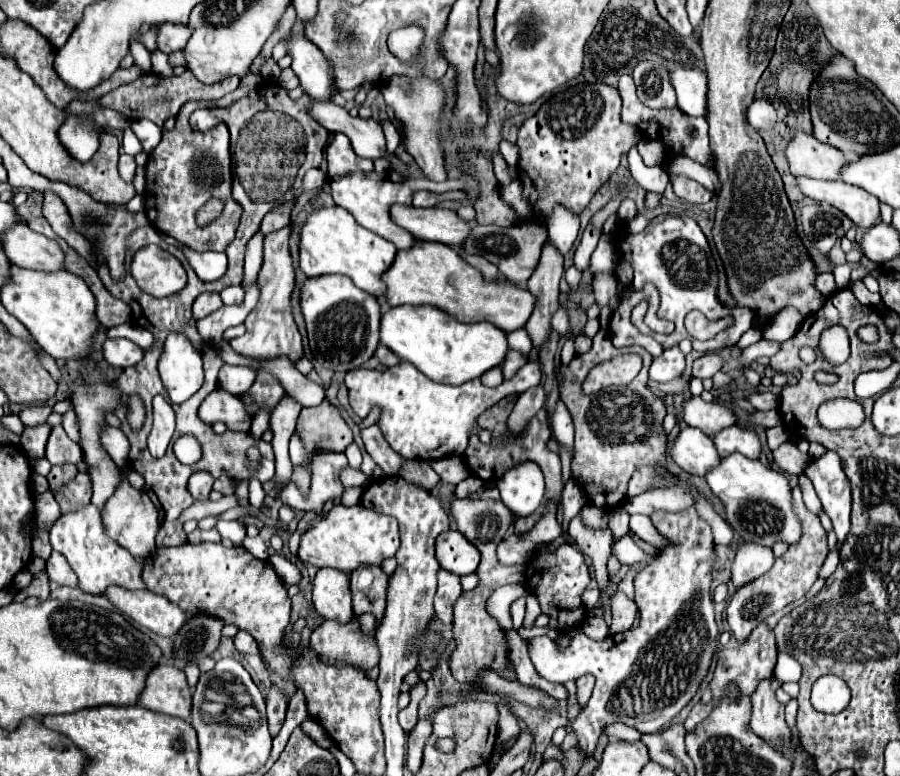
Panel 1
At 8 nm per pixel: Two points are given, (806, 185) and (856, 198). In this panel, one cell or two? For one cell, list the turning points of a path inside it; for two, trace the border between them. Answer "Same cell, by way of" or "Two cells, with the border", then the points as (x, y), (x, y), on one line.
Same cell, by way of (831, 191)

